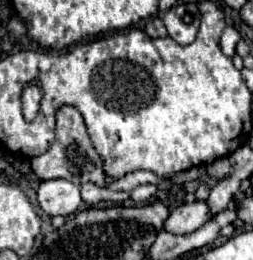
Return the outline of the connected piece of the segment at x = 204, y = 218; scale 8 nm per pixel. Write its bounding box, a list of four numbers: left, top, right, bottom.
[164,202,210,234]

